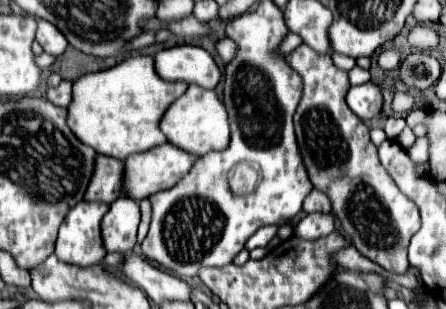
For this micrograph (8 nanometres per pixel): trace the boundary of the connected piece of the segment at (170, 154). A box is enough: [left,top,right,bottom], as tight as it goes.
[124,142,198,200]

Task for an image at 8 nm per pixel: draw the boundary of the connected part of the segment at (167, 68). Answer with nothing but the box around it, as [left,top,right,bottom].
[156,46,220,88]

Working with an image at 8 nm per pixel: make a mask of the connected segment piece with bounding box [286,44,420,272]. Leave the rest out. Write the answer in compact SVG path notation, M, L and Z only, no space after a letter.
M300 44L292 54L286 56L286 62L290 68L294 68L300 78L302 78L302 100L296 108L294 114L294 128L296 128L296 138L298 138L298 148L308 172L310 182L314 188L324 192L330 202L332 202L332 214L340 220L344 236L352 242L352 246L372 262L380 264L388 272L406 272L408 270L408 258L406 250L410 244L410 238L414 232L420 230L420 212L408 196L404 196L394 180L388 176L384 166L378 160L376 146L370 142L368 136L368 126L358 120L356 114L350 112L346 106L346 92L350 88L348 84L348 74L340 68L336 68L330 60L330 54L310 54L312 48L306 44Z

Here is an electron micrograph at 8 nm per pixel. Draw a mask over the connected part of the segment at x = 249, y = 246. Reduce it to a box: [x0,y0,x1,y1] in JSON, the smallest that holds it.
[246,226,278,250]

